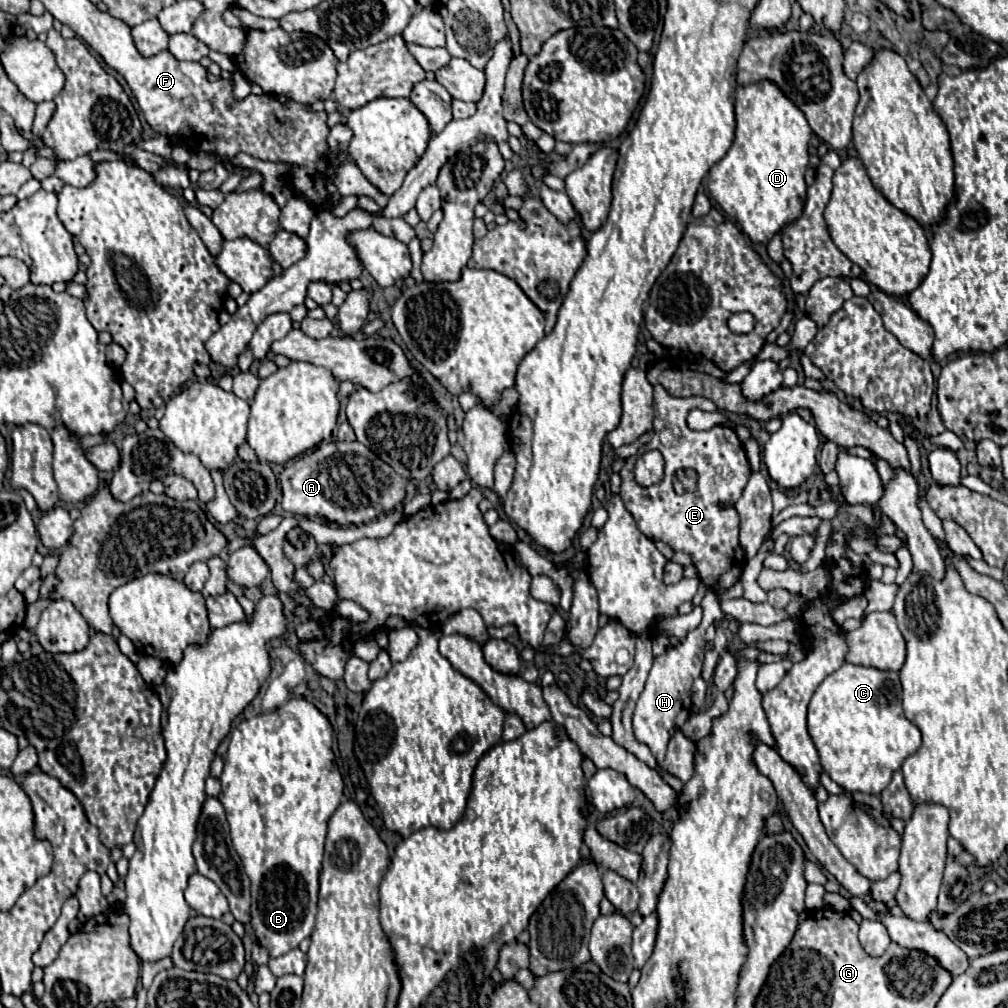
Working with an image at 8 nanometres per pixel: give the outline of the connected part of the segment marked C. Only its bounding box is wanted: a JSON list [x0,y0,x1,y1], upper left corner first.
[808,662,922,794]

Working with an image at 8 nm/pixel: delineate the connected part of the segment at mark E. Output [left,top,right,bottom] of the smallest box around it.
[620,384,750,590]

